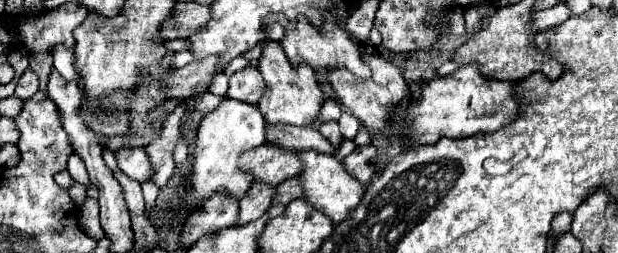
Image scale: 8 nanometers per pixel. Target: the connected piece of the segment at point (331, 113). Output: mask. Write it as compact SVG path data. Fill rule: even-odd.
M325 100L323 106L321 106L321 110L319 110L319 118L315 118L315 120L311 122L311 126L313 126L313 128L319 128L319 126L325 124L325 122L339 120L339 116L341 116L341 106L339 106L339 102L337 102L337 100Z

